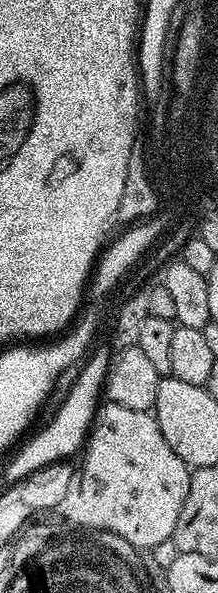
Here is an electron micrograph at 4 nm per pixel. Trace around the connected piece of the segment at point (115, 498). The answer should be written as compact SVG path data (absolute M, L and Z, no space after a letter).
M112 402L100 405L94 414L82 456L83 470L81 466L76 484L57 507L58 514L77 526L85 527L85 530L107 531L121 536L136 548L156 546L174 535L177 516L181 516L181 504L185 504L189 492L191 470L181 456L169 448L169 440L161 436L154 413Z

